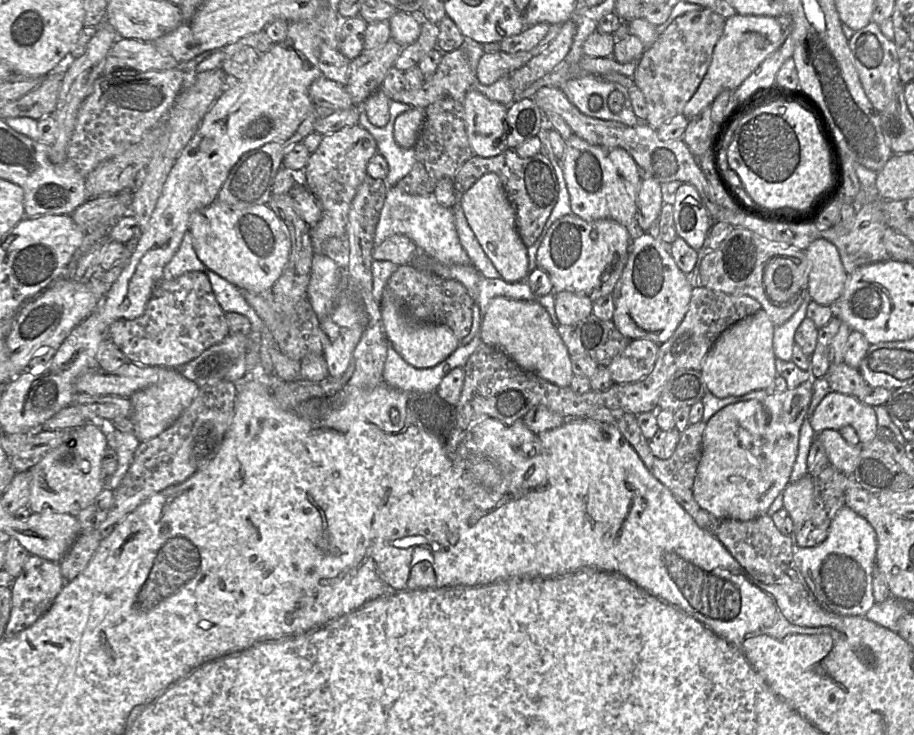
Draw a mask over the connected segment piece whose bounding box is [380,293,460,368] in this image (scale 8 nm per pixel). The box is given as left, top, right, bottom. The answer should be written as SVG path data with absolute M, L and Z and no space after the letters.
M383 293L380 312L383 331L389 345L407 363L416 368L432 367L448 357L460 346L459 339L448 327L440 324L418 322L409 318L394 296L385 296Z

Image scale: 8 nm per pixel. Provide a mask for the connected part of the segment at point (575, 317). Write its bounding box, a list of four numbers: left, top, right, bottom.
[554,291,593,325]

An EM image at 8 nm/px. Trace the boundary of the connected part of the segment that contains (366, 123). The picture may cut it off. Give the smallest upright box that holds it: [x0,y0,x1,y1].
[358,100,415,187]

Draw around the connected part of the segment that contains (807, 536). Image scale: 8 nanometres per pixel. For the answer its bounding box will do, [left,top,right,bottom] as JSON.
[794,464,851,548]

